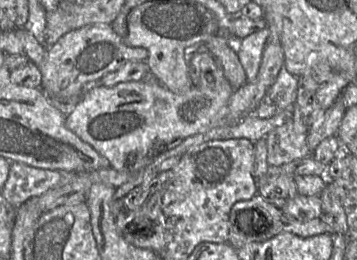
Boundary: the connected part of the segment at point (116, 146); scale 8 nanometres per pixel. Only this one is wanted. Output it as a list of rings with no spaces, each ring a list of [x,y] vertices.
[[[211,67],[212,75],[204,72],[207,76],[201,75],[199,85],[183,93],[170,91],[152,74],[150,80],[119,83],[112,87],[98,85],[89,90],[66,116],[65,125],[105,157],[109,167],[138,173],[169,147],[212,128],[213,119],[227,105],[235,90],[221,68]]]

